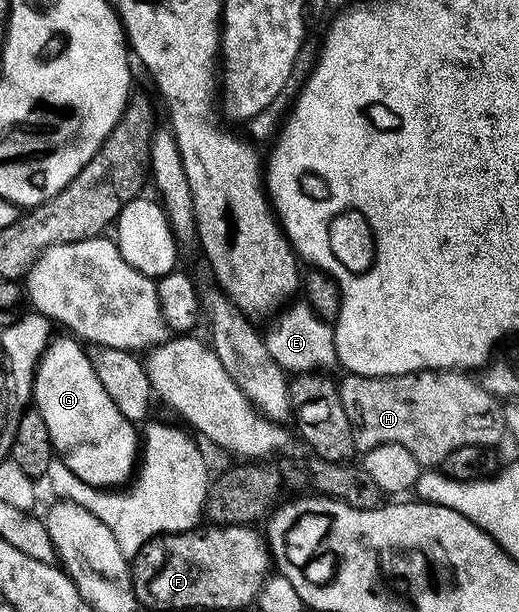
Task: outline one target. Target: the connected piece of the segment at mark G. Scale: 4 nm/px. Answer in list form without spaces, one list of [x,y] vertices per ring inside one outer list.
[[[54,337],[37,361],[37,370],[33,374],[32,405],[43,416],[47,432],[51,432],[56,457],[61,458],[79,480],[100,488],[120,487],[130,481],[139,462],[138,427],[129,422],[119,408],[115,408],[115,400],[111,400],[111,396],[107,396],[107,388],[99,384],[99,376],[95,376],[95,368],[91,368],[91,360],[82,343],[76,337],[64,337]]]

